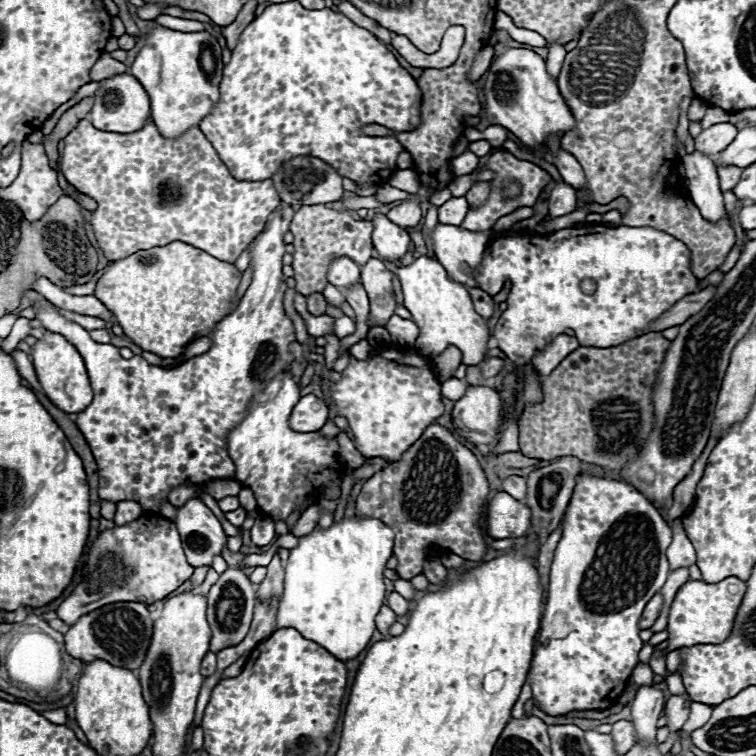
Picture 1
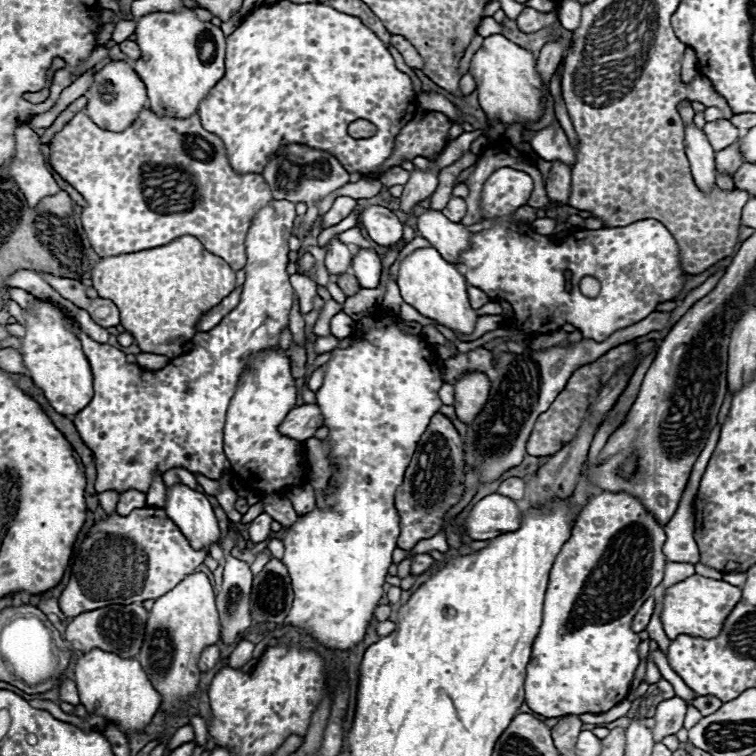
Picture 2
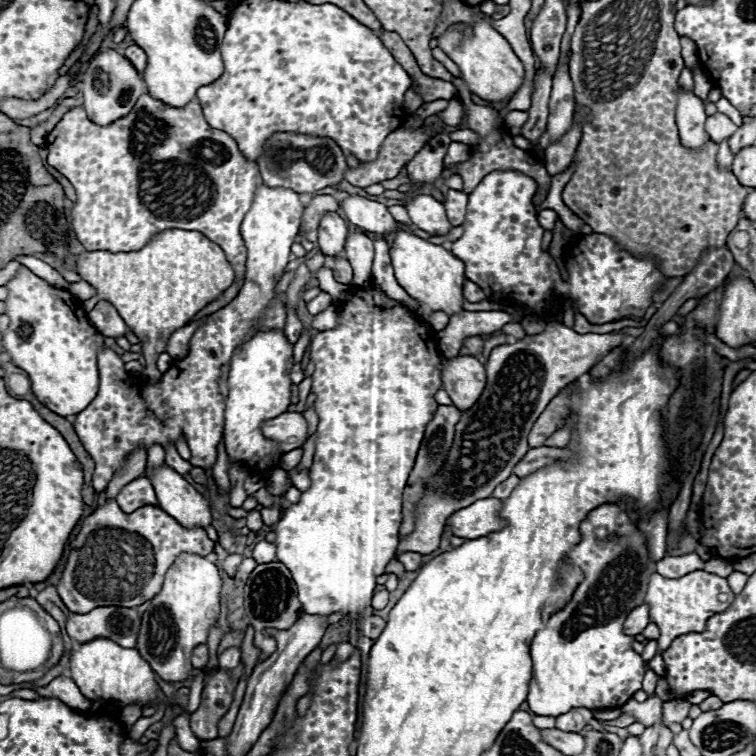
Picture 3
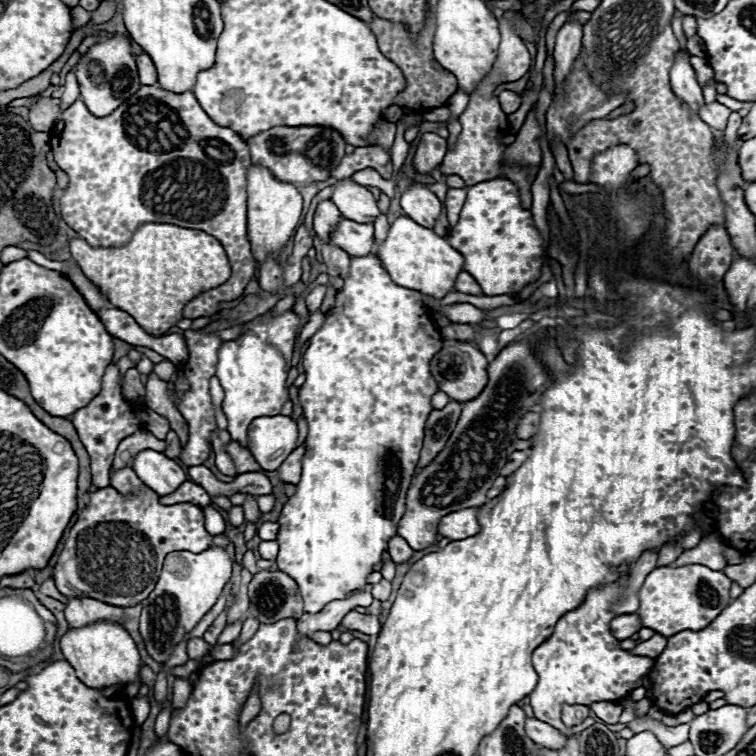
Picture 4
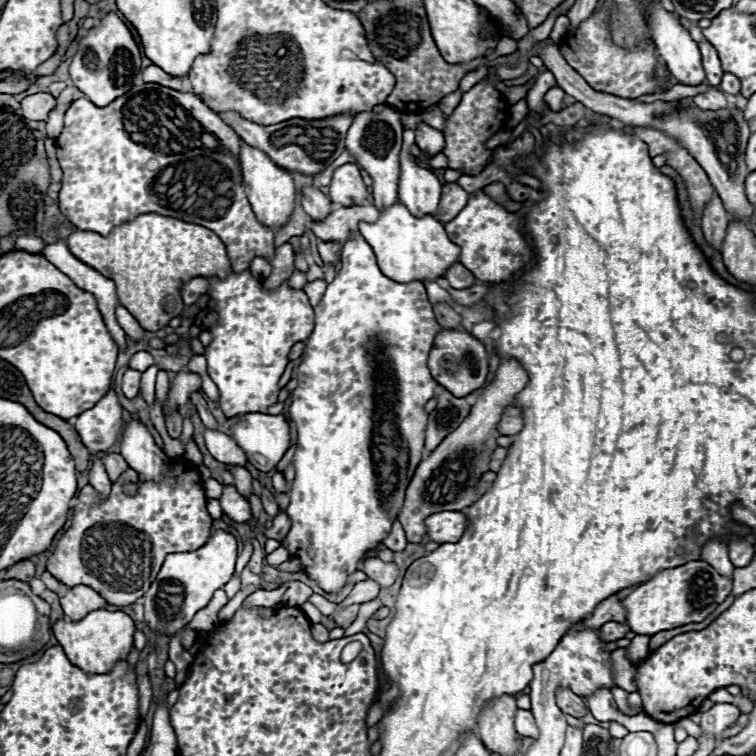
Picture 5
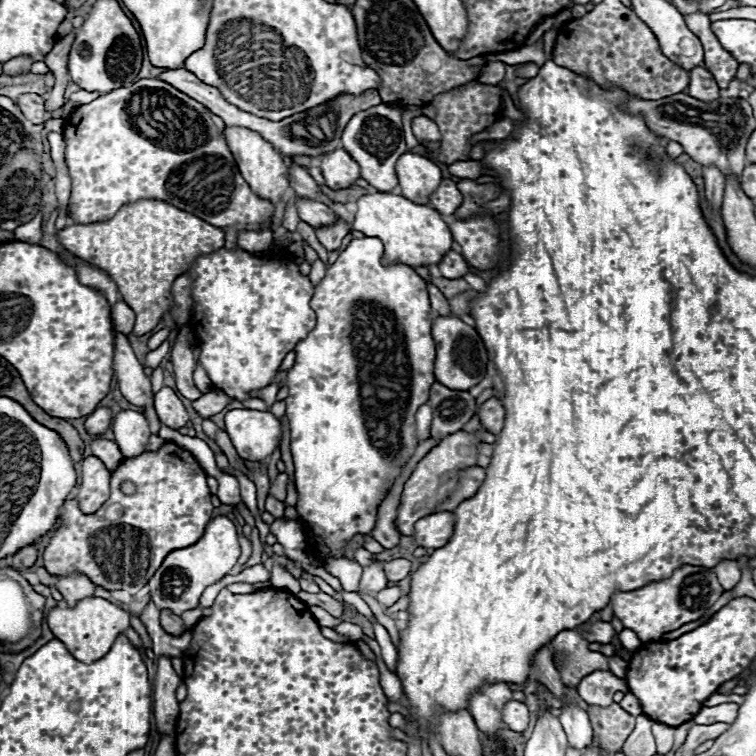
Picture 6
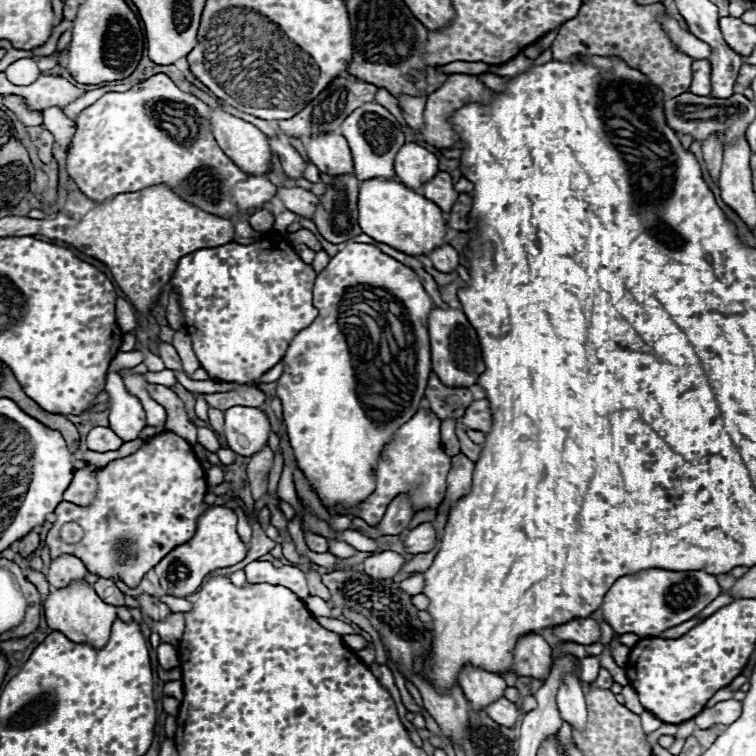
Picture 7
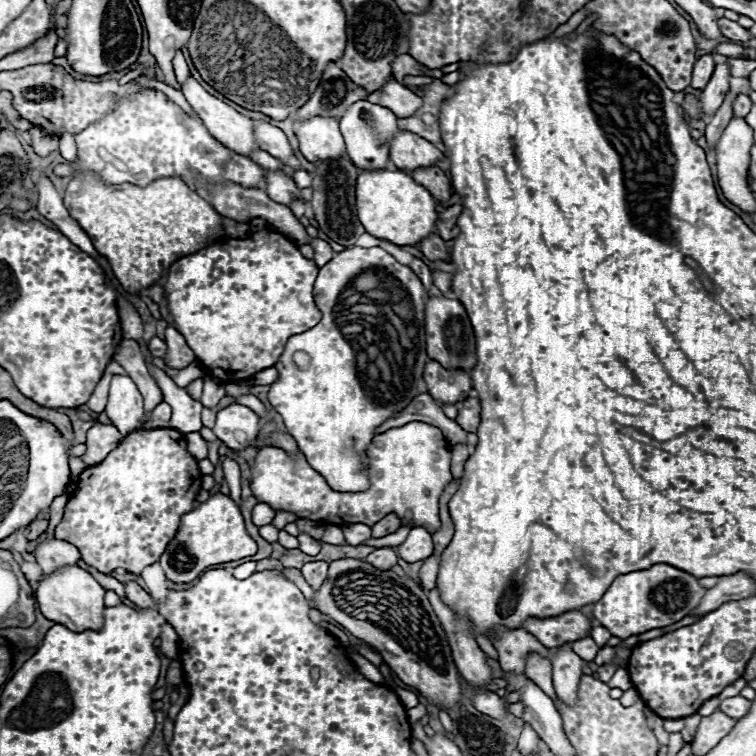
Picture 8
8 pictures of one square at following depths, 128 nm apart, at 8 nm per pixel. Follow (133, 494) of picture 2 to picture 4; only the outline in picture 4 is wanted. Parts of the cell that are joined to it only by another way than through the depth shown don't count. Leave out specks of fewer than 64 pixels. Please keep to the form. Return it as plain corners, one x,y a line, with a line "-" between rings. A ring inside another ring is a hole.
122,468
118,472
112,472
110,486
114,486
122,496
130,496
130,494
140,492
140,488
144,484
142,484
142,480
136,476
136,472
132,468
-
184,482
174,494
164,496
160,502
166,504
166,506
180,504
180,502
192,502
192,504
196,504
200,508
206,508
212,500
210,500
210,496
206,494
206,490
202,486
198,486
194,482

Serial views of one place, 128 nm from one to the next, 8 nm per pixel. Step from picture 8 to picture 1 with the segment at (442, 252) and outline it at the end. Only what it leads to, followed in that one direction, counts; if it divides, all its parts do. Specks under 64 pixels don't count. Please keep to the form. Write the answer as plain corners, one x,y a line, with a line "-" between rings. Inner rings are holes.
470,288
470,296
472,296
472,302
474,302
476,312
482,318
490,318
494,314
494,300
492,300
490,294
486,294
480,288

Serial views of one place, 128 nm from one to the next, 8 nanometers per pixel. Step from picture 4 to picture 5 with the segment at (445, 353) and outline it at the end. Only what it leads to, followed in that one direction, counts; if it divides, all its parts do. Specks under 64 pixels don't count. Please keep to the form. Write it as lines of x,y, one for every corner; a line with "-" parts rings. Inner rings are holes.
442,330
436,336
434,344
436,346
430,352
428,366
430,366
430,372
432,372
434,380
440,386
444,386
456,398
462,398
462,396
468,396
468,394
472,394
474,390
478,390
486,384
486,378
488,378
488,372
486,372
488,370
488,352
486,352
482,342
478,342
474,336
470,336
464,330
456,330
456,332

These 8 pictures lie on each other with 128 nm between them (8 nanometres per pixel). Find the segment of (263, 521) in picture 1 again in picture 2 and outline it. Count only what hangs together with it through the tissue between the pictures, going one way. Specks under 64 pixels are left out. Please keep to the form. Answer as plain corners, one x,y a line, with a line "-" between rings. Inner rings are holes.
260,514
260,516
250,524
250,528
248,528
250,540
252,540
254,544
268,540
268,538
270,538
270,532
272,532
272,530
270,530
270,524
272,524
272,518
270,518
268,514

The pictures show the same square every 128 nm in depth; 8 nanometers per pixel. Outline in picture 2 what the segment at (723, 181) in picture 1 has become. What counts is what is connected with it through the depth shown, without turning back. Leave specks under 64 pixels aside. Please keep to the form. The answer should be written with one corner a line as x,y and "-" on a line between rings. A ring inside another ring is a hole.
736,144
716,152
716,168
718,168
718,172
734,176
736,168
740,168
740,164
744,164
744,158
740,156
740,150
736,148

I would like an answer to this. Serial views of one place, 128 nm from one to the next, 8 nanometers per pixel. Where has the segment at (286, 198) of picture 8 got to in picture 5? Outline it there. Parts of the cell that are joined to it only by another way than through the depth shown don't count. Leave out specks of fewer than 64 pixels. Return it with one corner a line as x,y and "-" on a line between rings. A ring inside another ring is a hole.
366,204
360,208
338,208
330,212
330,216
324,218
322,222
312,222
312,232
322,240
346,244
352,238
352,234
358,232
360,220
376,222
378,216
380,212
372,204

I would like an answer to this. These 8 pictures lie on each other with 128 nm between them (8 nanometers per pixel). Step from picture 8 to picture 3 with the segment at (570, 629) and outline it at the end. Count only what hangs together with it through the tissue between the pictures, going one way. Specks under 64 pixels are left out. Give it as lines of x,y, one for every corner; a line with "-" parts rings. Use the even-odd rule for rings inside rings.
642,604
640,608
634,608
628,614
628,620
624,622
624,632
628,632
628,636
636,636
646,628
648,622
650,622
650,606

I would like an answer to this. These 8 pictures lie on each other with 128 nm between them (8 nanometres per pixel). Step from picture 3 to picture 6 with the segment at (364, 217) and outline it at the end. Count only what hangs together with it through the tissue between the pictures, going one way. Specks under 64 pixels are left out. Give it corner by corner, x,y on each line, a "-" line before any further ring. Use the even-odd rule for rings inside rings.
336,150
328,156
320,156
320,168
326,178
326,186
332,190
352,188
360,178
360,166
350,158
346,150

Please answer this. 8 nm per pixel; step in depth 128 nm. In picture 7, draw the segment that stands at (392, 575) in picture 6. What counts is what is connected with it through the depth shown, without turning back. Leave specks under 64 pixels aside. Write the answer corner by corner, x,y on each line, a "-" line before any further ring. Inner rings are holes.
436,542
436,548
434,548
434,550
424,552
424,554
416,554
416,556
412,556
412,560
404,562
402,568
400,568
400,572
410,572
410,574
414,574
414,572
424,572
424,570
428,570
430,564
432,564
432,560
434,560
434,556
436,556
436,552
438,552
438,542

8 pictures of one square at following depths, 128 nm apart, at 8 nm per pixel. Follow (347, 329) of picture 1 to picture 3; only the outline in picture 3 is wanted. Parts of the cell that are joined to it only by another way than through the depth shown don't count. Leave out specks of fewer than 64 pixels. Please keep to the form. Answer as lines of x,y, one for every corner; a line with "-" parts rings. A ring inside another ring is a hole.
330,306
328,310
324,310
324,312
320,312
316,318
314,318
314,322
312,322
312,328
316,328
316,330
332,330
332,328
336,328
338,326
338,312
334,310
334,306

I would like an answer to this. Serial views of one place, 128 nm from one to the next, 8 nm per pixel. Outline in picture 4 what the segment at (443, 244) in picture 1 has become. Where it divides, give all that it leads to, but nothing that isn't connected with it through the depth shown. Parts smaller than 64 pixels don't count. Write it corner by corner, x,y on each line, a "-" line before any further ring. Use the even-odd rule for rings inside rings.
424,186
406,188
406,192
400,198
400,204
402,204
404,212
424,228
434,228
440,212
442,212
442,204
436,198
436,194
432,194

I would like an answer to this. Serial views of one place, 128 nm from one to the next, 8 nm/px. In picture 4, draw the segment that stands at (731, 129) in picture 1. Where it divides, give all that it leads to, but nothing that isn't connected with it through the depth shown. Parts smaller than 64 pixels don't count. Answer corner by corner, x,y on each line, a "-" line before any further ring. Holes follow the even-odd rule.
714,102
714,104
704,104
704,108
700,108
700,118
714,130
724,130
726,128
726,120
730,116
730,108

